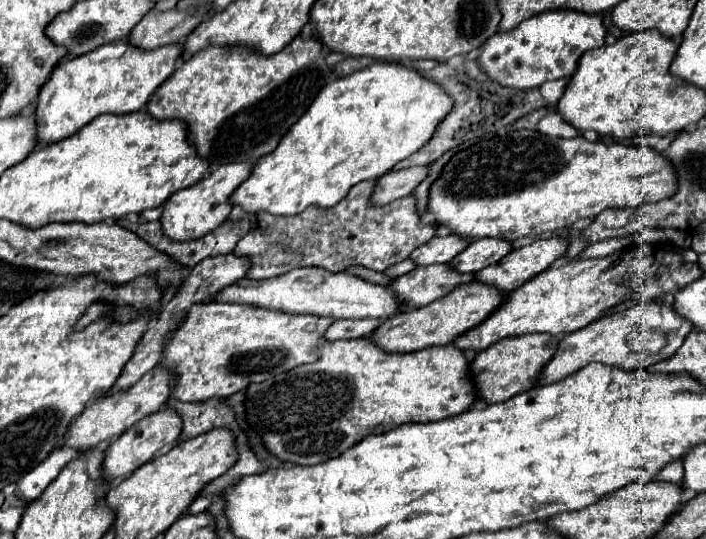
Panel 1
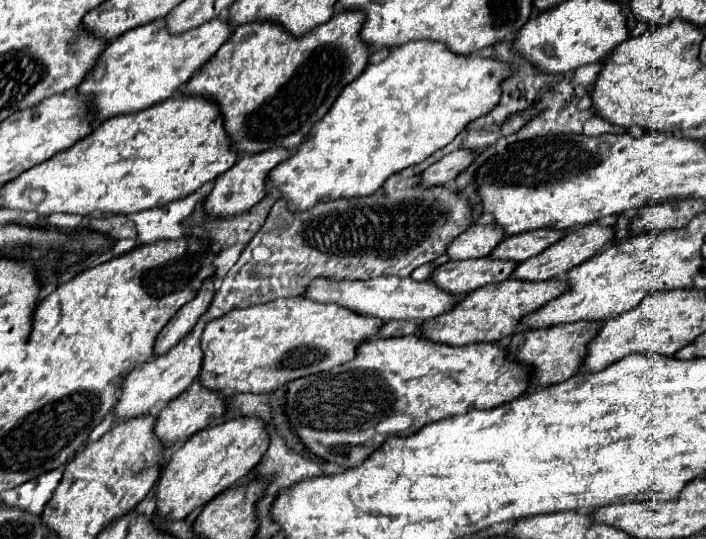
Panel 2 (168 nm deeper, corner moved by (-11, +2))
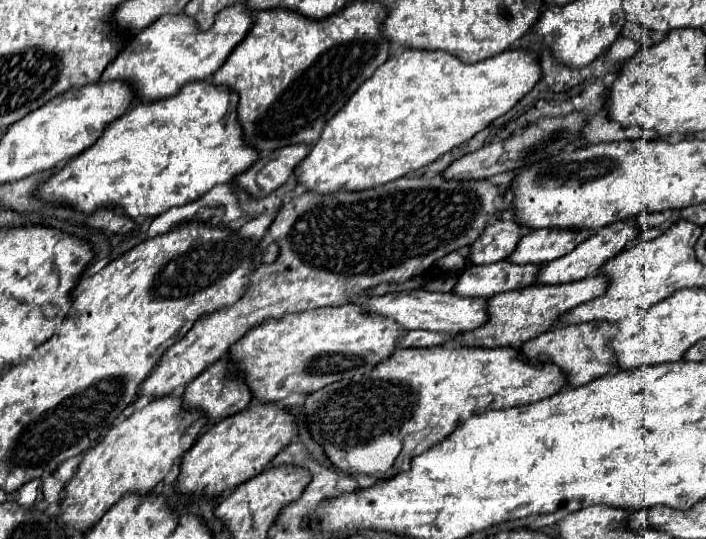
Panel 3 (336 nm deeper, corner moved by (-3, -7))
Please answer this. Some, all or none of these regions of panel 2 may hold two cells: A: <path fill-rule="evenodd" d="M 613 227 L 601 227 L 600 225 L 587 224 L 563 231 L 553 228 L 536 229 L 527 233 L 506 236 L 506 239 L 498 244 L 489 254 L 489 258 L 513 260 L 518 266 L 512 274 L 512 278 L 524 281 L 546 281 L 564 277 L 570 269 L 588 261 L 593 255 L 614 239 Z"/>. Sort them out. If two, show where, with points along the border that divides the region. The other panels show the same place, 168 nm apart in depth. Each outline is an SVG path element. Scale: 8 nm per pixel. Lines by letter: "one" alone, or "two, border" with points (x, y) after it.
A: two, border (564, 231), (562, 237), (554, 244), (550, 244), (541, 252), (518, 263)

